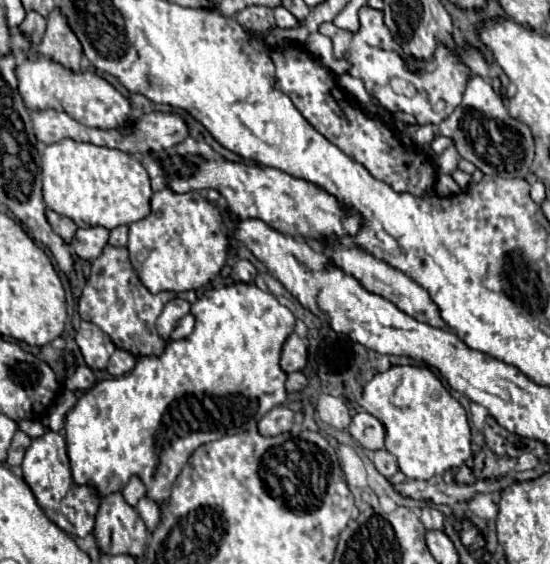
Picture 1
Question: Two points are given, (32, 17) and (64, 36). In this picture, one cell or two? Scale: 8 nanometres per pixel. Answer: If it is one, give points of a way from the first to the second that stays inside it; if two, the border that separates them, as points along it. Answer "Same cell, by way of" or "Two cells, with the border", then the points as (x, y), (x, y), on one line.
Two cells, with the border (33, 46), (38, 45), (38, 43), (42, 41), (43, 34), (46, 32), (47, 18)

